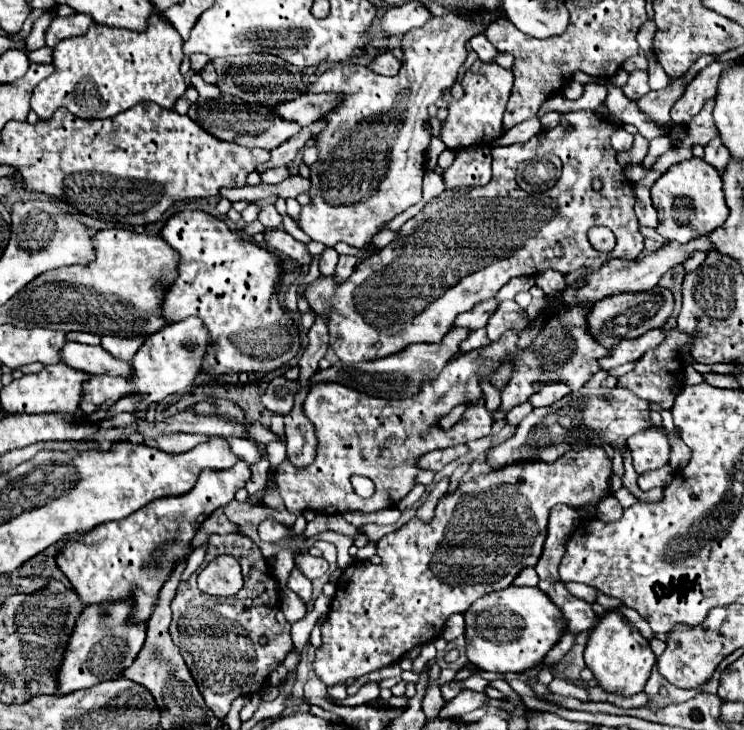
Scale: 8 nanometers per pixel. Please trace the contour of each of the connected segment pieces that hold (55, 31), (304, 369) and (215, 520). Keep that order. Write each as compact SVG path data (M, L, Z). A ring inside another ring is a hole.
M73 13L67 17L53 17L51 25L45 31L45 43L49 47L55 47L61 39L83 35L91 23L93 19L83 13Z
M317 317L313 327L309 329L309 345L305 347L301 359L299 359L299 367L301 367L301 375L299 375L299 383L303 383L303 387L307 385L307 379L319 369L317 363L319 359L325 355L327 347L329 347L329 335L327 335L327 325L325 319Z
M223 507L215 509L201 525L199 529L195 531L195 537L191 541L191 549L201 549L205 539L211 535L211 533L237 533L239 531L238 526L231 523L225 515L223 515Z

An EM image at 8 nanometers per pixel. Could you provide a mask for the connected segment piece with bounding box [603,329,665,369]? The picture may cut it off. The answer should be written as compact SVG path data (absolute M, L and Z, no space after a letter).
M655 329L655 331L649 331L637 339L631 339L631 341L623 341L615 347L611 347L611 355L607 359L603 359L603 367L605 369L613 369L613 367L619 367L627 361L633 361L633 359L639 359L645 355L645 351L657 347L665 335L663 329Z

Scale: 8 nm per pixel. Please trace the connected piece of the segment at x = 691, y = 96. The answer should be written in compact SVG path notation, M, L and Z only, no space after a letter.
M711 63L695 75L695 79L687 85L685 93L675 101L671 109L675 123L689 123L701 111L703 103L715 97L719 71L723 71L723 67L727 67L727 63Z

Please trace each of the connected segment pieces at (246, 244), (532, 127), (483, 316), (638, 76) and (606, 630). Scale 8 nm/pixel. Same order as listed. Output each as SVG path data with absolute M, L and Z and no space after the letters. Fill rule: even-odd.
M181 211L173 215L161 229L161 237L173 251L179 253L177 265L177 279L173 285L163 293L161 315L167 323L177 323L179 307L185 305L191 309L193 317L199 317L203 325L209 329L211 343L203 355L201 371L209 375L223 375L223 373L241 373L241 371L273 371L299 353L299 333L293 325L291 317L277 303L277 285L279 285L279 259L271 255L267 249L257 247L251 241L243 241L235 235L221 219L205 213L205 211Z
M535 116L531 120L522 122L511 128L499 139L499 143L493 143L493 147L507 146L519 142L526 143L539 133L542 130L541 128L540 119L538 116Z
M487 299L487 301L479 303L479 305L475 305L471 311L465 311L465 313L457 315L453 327L455 327L455 329L467 329L467 331L485 327L491 311L495 311L497 305L499 305L497 299Z
M633 71L631 77L629 77L629 81L623 85L623 93L631 101L643 97L647 91L651 91L649 83L647 83L647 71Z
M611 611L599 619L597 627L589 637L585 649L585 665L593 671L599 687L613 695L631 697L643 691L655 665L655 655L649 647L649 641L633 625L629 625L629 621L619 611Z

